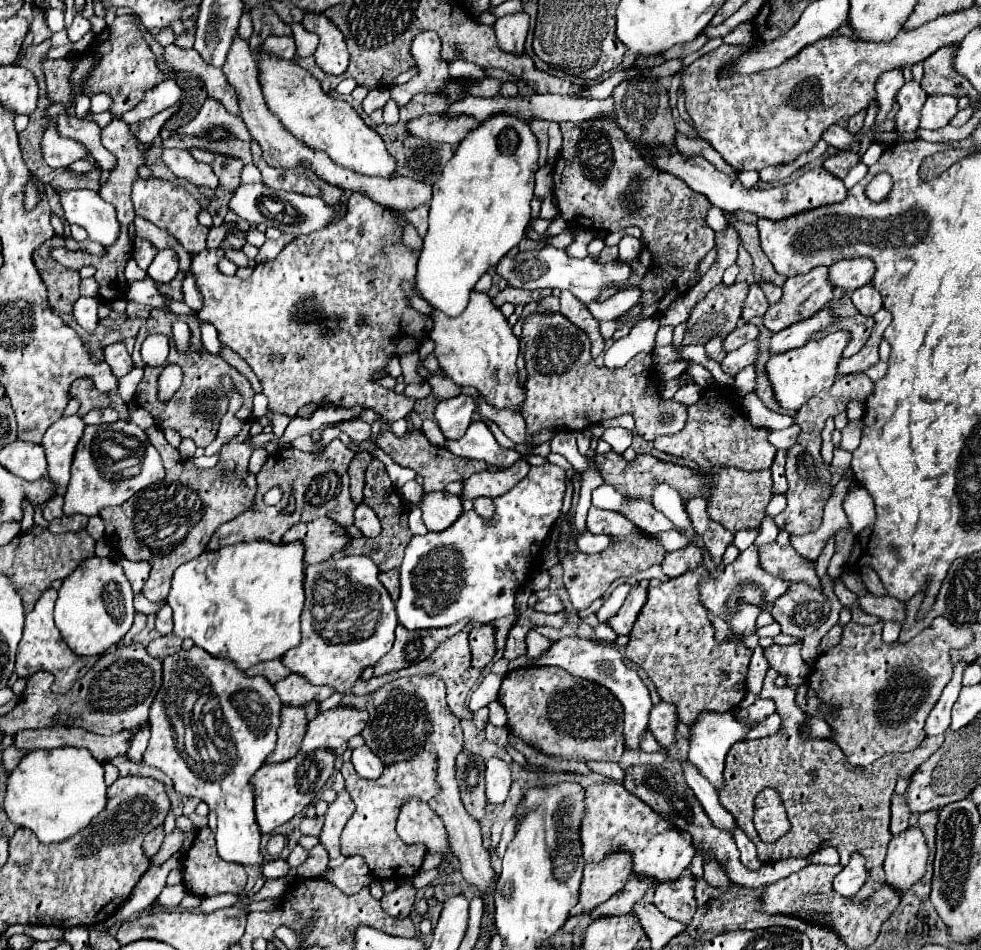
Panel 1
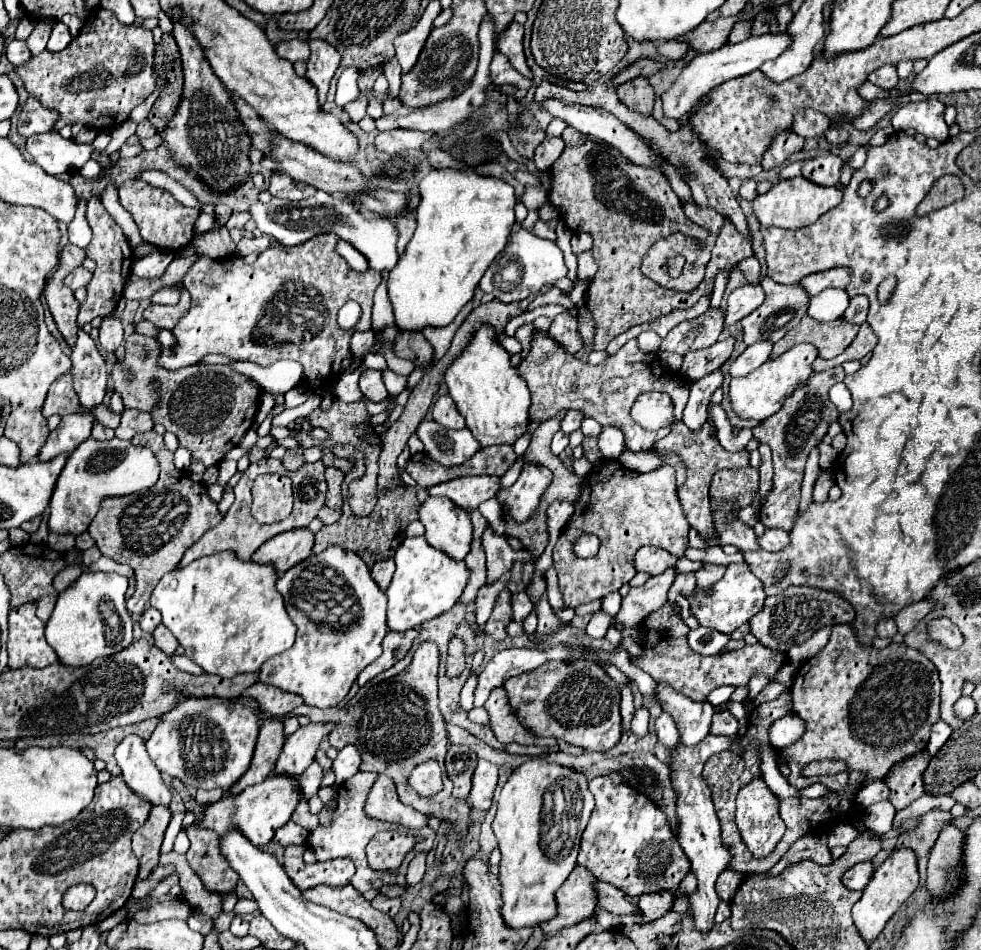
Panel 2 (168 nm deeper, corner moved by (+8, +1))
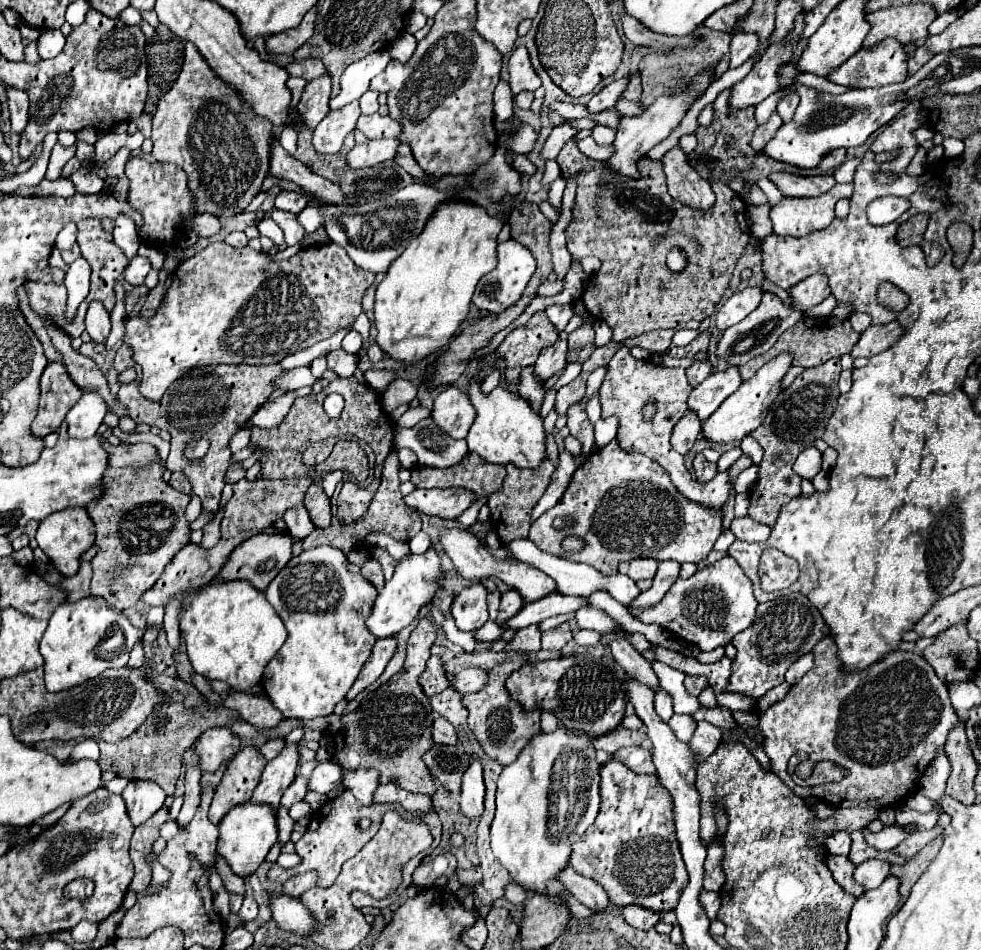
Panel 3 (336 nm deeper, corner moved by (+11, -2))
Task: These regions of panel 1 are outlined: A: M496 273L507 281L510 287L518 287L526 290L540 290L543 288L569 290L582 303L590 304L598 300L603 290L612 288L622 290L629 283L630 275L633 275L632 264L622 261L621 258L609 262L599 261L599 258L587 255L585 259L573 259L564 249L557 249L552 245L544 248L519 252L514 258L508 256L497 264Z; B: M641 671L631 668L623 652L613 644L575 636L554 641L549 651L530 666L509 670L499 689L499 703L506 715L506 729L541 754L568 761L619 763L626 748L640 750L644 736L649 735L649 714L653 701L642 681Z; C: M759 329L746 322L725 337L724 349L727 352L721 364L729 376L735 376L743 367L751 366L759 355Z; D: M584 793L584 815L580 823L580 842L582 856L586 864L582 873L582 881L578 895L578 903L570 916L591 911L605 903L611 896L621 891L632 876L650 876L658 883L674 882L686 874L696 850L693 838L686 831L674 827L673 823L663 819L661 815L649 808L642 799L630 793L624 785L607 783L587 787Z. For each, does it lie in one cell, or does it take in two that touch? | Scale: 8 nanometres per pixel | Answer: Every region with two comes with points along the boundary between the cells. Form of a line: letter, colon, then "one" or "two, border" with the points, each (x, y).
A: one
B: two, border (532, 663), (560, 666), (577, 677), (604, 686), (622, 707), (623, 743), (626, 747)
C: two, border (756, 338), (748, 340), (743, 345), (727, 353)
D: two, border (586, 863), (597, 862), (611, 851), (617, 849), (625, 850), (631, 856), (634, 875)

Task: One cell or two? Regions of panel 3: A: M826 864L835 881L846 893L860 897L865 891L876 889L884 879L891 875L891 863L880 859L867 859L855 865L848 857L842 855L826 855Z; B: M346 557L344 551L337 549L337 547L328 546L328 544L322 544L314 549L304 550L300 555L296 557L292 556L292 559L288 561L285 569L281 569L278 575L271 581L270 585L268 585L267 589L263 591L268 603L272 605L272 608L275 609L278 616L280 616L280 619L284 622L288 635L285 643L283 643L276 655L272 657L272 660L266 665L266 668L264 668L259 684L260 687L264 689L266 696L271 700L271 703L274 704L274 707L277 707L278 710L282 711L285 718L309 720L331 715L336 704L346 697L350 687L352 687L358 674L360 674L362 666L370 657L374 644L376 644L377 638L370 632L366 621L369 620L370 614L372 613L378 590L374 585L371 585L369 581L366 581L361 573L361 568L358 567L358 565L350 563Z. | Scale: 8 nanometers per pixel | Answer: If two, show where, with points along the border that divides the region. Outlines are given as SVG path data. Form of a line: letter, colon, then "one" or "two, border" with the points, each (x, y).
A: two, border (855, 865), (852, 877), (865, 890)
B: one

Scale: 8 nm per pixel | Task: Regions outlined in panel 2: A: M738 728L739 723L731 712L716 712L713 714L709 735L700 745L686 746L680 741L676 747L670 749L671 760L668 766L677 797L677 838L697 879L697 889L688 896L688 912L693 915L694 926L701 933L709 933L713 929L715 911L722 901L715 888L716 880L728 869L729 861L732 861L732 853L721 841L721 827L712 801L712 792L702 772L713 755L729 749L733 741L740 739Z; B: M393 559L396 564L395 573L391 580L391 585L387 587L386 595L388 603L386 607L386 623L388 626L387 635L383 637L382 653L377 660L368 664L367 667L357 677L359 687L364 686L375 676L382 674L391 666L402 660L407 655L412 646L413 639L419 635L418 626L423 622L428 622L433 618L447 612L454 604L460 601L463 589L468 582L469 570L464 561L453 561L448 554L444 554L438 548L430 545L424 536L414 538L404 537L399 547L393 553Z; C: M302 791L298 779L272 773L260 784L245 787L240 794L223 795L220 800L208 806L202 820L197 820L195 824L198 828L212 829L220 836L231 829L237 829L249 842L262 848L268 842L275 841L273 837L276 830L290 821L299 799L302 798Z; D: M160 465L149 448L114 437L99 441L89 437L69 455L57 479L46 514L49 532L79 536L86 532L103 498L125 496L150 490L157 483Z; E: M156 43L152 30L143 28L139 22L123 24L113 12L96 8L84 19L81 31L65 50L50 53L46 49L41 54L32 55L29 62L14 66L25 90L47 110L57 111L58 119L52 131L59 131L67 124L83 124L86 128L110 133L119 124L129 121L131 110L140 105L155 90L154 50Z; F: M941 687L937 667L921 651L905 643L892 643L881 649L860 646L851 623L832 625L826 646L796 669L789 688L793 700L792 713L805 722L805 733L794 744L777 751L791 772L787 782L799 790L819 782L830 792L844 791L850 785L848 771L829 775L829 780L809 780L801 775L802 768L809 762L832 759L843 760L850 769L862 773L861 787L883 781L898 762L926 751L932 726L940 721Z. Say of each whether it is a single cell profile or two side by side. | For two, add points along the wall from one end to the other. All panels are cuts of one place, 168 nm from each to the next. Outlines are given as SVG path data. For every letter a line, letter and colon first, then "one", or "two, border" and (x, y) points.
A: two, border (709, 734), (723, 735), (737, 735)
B: two, border (417, 628), (412, 627), (399, 632), (395, 630), (388, 631)
C: one
D: one
E: one
F: one

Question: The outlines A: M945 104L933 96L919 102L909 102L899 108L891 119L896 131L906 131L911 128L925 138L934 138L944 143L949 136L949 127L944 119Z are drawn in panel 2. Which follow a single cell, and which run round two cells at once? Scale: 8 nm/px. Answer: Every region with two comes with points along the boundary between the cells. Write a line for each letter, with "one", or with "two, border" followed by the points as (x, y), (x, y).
A: one

